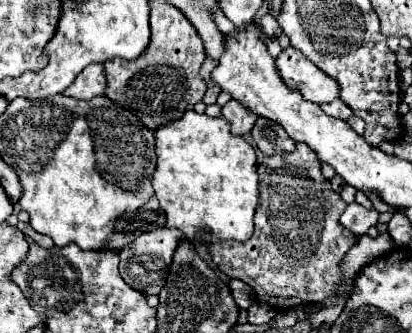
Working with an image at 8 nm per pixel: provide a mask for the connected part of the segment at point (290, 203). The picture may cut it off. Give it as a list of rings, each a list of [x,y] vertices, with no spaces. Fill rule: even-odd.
[[[297,143],[295,151],[285,153],[281,159],[267,159],[257,167],[259,171],[259,209],[255,213],[255,233],[247,241],[223,241],[213,243],[209,253],[217,267],[233,279],[241,279],[253,287],[257,299],[273,307],[275,311],[293,309],[299,305],[321,303],[335,283],[339,283],[339,261],[357,243],[357,235],[339,223],[347,203],[339,193],[331,189],[331,183],[321,173],[321,161],[305,143]]]

